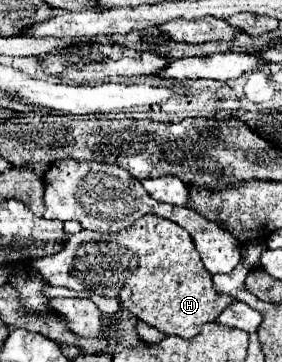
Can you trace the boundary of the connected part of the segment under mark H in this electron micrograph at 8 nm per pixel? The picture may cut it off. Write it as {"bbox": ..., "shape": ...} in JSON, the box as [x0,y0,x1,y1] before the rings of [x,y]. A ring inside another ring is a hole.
{"bbox":[31,214,233,338],"shape":[[[155,214],[141,216],[133,226],[117,234],[97,234],[93,230],[81,230],[67,238],[63,250],[53,256],[41,256],[31,260],[31,266],[53,286],[65,286],[77,292],[97,294],[105,298],[117,298],[121,306],[135,318],[161,330],[163,334],[177,334],[181,338],[193,338],[201,332],[201,326],[215,322],[225,306],[233,302],[231,296],[213,290],[211,274],[205,270],[201,256],[197,254],[189,232],[175,222],[159,218]]]}

